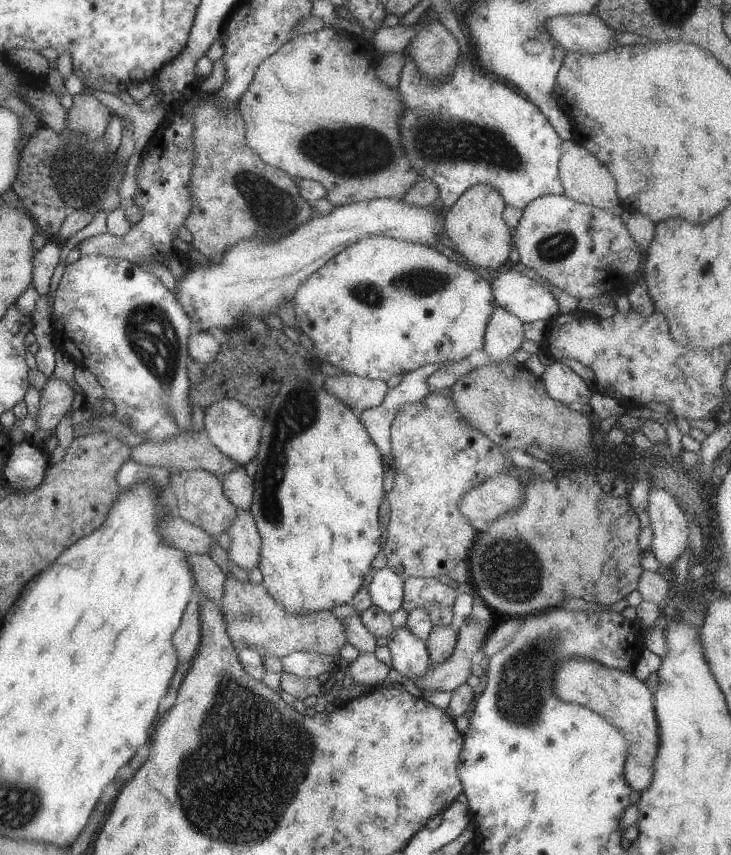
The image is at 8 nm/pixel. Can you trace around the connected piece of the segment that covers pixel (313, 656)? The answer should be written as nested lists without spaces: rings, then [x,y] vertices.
[[[295,652],[281,660],[284,673],[292,673],[299,677],[318,677],[324,672],[331,674],[338,670],[338,661],[335,657],[321,655],[320,653]]]

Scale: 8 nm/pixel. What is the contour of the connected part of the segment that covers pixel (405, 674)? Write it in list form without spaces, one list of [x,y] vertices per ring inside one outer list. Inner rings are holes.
[[[407,627],[394,629],[387,638],[393,673],[406,681],[421,679],[431,667],[427,643],[414,636]]]

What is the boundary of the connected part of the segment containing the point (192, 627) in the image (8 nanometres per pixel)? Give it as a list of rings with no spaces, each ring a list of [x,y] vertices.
[[[196,599],[187,604],[180,624],[174,632],[172,642],[179,662],[192,661],[200,646],[201,639],[201,606]]]

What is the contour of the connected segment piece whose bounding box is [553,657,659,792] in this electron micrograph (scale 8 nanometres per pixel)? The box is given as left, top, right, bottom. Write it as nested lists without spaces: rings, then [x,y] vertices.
[[[572,657],[559,662],[553,674],[553,694],[567,703],[589,708],[592,712],[602,716],[624,737],[627,744],[626,760],[624,763],[624,776],[633,790],[642,792],[652,782],[655,772],[653,760],[658,752],[659,726],[656,720],[654,694],[648,685],[630,671],[610,668],[592,659]]]

